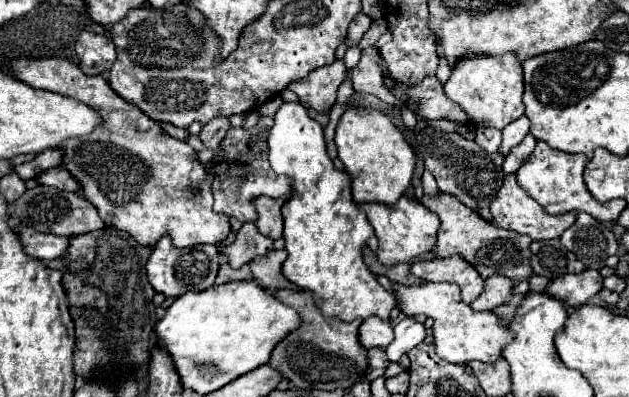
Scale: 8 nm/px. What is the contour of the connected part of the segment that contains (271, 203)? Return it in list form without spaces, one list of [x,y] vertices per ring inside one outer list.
[[[287,194],[285,198],[257,198],[253,204],[259,212],[259,218],[255,222],[255,226],[269,238],[281,238],[283,234],[283,218],[281,218],[281,206],[291,198],[291,194]]]

